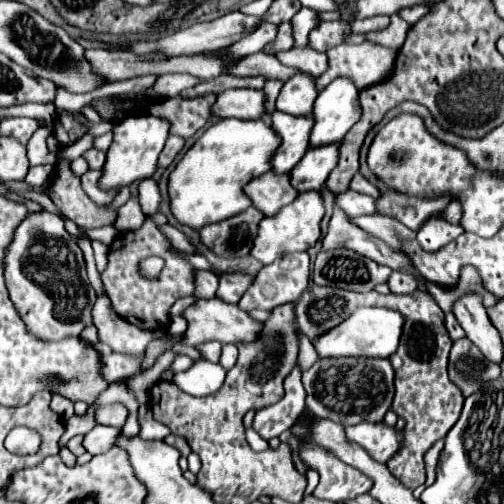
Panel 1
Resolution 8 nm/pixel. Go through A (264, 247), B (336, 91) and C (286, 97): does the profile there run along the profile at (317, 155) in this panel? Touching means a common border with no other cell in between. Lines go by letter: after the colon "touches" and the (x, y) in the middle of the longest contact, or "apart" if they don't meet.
A: touches (309, 190)
B: touches (324, 145)
C: apart

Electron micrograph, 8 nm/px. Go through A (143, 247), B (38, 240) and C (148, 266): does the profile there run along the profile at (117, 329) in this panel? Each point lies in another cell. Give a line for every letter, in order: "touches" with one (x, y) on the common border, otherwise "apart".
A: touches (126, 319)
B: touches (91, 310)
C: apart

